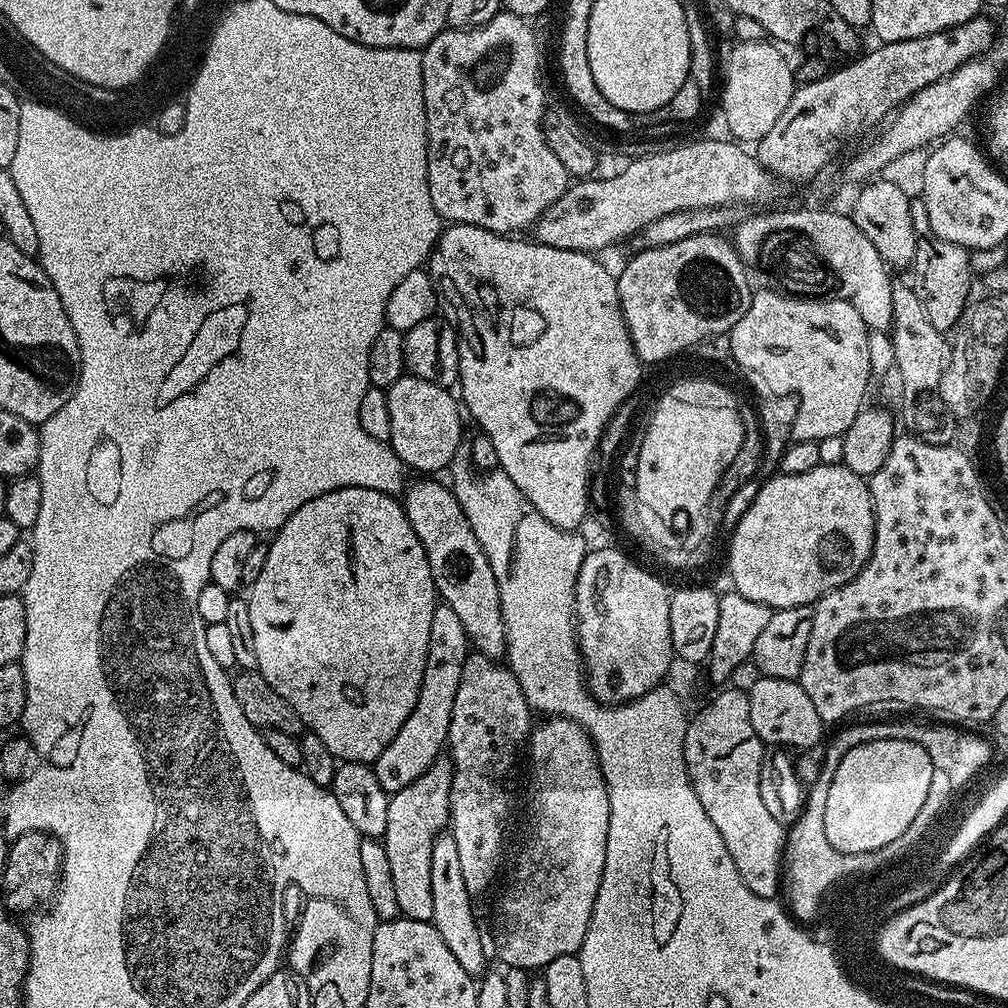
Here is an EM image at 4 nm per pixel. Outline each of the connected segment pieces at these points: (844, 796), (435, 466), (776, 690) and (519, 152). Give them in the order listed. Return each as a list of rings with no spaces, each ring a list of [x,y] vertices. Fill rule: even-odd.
[[[886,738],[854,746],[854,750],[850,750],[838,762],[834,782],[830,782],[830,794],[826,797],[826,838],[830,838],[830,846],[842,854],[862,854],[894,842],[910,826],[926,802],[932,770],[932,756],[926,754],[918,742]]]
[[[411,374],[398,378],[386,391],[390,406],[390,443],[398,458],[409,469],[417,468],[420,474],[440,474],[436,472],[443,468],[445,471],[462,448],[460,439],[464,436],[465,417],[461,401],[449,389]]]
[[[761,675],[758,682],[748,691],[750,722],[765,745],[785,744],[788,748],[812,748],[820,740],[826,721],[814,710],[806,690],[796,680],[783,680]]]
[[[501,10],[490,22],[473,28],[449,27],[439,32],[435,38],[422,50],[422,90],[424,91],[424,105],[426,106],[426,126],[428,127],[428,185],[430,186],[430,202],[434,202],[434,210],[438,210],[441,221],[454,224],[469,224],[484,228],[488,232],[501,234],[520,234],[523,228],[531,229],[539,220],[541,214],[562,194],[566,194],[570,177],[566,166],[558,162],[554,150],[546,142],[544,133],[544,88],[540,85],[540,44],[536,41],[536,32],[529,21],[522,16],[515,16],[512,12]]]

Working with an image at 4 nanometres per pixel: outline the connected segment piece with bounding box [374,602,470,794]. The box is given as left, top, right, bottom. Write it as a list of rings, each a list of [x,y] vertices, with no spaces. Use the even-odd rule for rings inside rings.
[[[437,603],[434,619],[430,622],[430,646],[426,654],[426,670],[422,674],[422,686],[418,690],[418,702],[402,730],[394,734],[390,746],[378,754],[374,761],[378,786],[389,794],[406,790],[410,782],[418,782],[430,766],[441,759],[448,743],[450,714],[454,714],[454,698],[458,694],[458,682],[462,682],[462,666],[470,651],[468,635],[462,630],[462,621],[458,614],[450,610],[446,603]],[[441,751],[441,752],[440,752]]]

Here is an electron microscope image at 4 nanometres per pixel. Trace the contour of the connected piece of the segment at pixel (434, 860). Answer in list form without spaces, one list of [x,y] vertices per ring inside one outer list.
[[[450,834],[436,837],[430,858],[430,894],[434,894],[434,914],[431,923],[442,934],[442,942],[450,946],[450,954],[458,958],[462,970],[474,978],[485,971],[484,940],[480,937],[480,928],[476,925],[476,916],[472,913],[473,893],[466,890],[466,881],[462,878],[462,865],[458,862],[458,846]]]

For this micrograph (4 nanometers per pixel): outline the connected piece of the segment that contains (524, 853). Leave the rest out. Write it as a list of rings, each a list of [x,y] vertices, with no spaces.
[[[563,716],[541,721],[526,741],[526,756],[528,752],[532,759],[532,829],[516,852],[516,869],[512,872],[512,885],[500,900],[500,929],[496,932],[496,952],[504,966],[525,970],[542,970],[554,958],[579,953],[594,914],[610,830],[608,787],[588,731]]]

